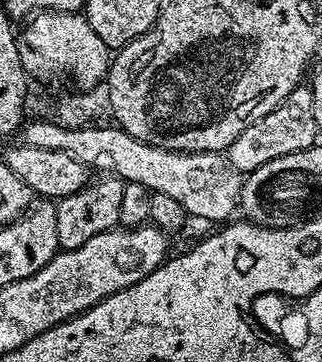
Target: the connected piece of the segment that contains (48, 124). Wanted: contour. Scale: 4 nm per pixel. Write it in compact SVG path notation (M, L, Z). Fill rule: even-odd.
M54 119L35 120L24 123L21 129L22 143L41 146L41 150L65 150L81 161L88 170L118 178L124 182L141 182L152 193L169 194L179 202L188 217L199 220L227 222L236 215L239 195L243 189L244 177L228 162L226 155L218 152L174 152L141 142L133 134L125 134L118 126L111 128L69 129L55 123Z

